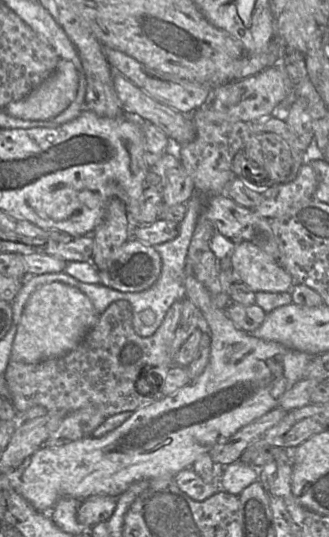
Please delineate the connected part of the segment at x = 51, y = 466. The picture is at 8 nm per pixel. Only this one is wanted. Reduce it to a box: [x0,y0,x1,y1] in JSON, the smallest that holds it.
[17,273,313,513]

